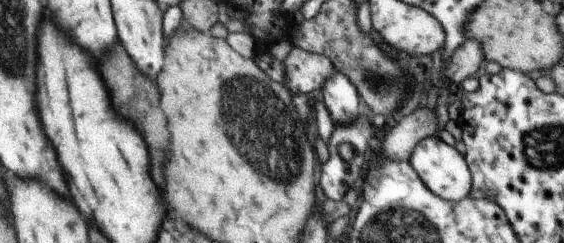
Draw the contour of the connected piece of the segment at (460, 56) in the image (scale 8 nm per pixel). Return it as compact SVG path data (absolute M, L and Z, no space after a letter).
M466 37L452 56L446 60L444 76L448 81L452 80L460 85L465 78L472 78L480 72L483 59L485 55L481 43Z

